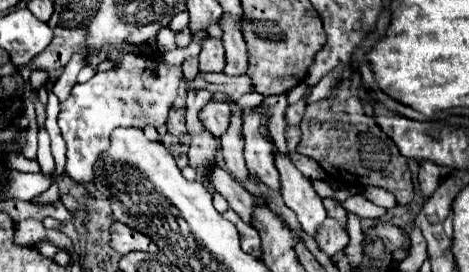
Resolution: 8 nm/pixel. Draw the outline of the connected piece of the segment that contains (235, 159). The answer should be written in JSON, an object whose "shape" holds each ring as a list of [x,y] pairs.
{"shape":[[[230,105],[232,109],[232,121],[228,131],[220,137],[222,141],[222,155],[226,161],[228,171],[232,173],[234,179],[238,179],[240,183],[244,183],[248,179],[248,167],[244,161],[244,137],[242,137],[242,119],[240,119],[240,107]]]}

